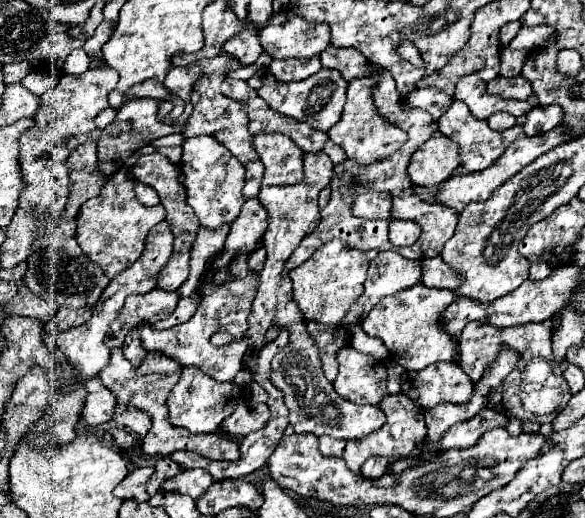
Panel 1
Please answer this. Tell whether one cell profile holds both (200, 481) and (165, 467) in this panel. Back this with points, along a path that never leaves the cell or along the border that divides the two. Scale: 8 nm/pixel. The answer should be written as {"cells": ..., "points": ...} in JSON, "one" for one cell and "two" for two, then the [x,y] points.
{"cells":"two","points":[[161,491],[161,487],[164,482],[167,482],[172,478],[176,478],[176,476],[179,476],[180,474],[186,472],[187,469]]}

